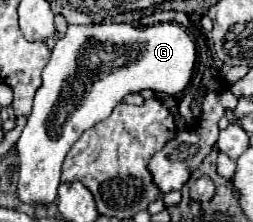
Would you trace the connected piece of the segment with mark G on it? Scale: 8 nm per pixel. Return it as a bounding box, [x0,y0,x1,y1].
[17,22,195,204]

